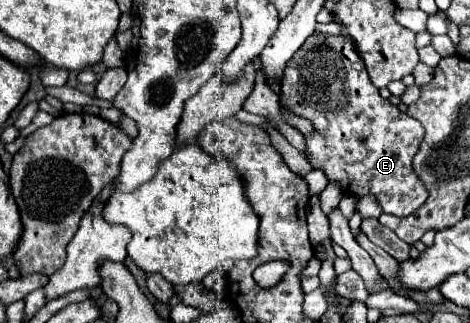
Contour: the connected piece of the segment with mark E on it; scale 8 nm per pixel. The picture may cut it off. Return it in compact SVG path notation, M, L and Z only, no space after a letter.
M323 33L311 35L305 41L303 49L295 53L291 63L287 63L283 71L281 101L289 111L313 121L321 137L307 139L309 163L311 167L325 171L331 181L339 181L345 193L359 197L373 195L381 203L383 213L391 213L397 217L411 215L415 209L419 209L419 205L423 205L423 201L427 199L427 191L423 183L415 177L411 159L415 157L425 131L419 125L419 121L415 121L407 113L401 113L395 105L391 105L387 99L379 95L379 89L371 83L367 67L361 61L361 55L357 53L355 41L351 41L351 37L333 37Z

